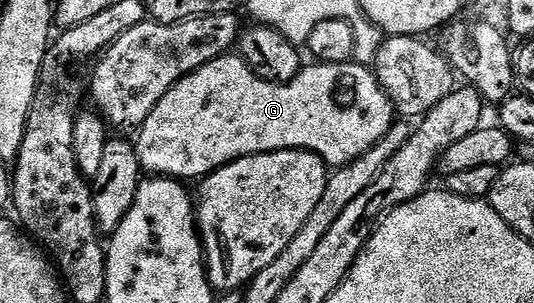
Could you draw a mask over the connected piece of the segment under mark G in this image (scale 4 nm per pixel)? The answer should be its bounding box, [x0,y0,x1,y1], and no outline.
[135,56,395,180]

